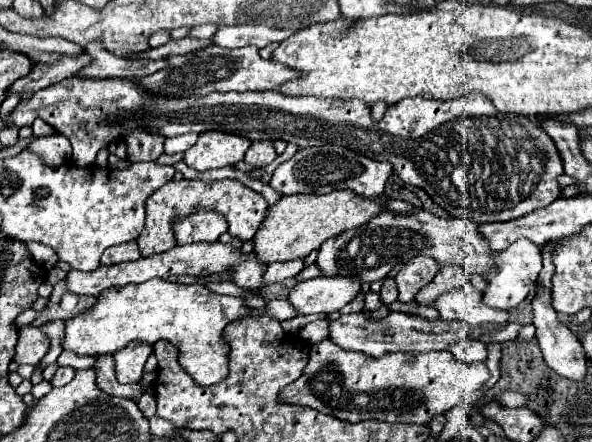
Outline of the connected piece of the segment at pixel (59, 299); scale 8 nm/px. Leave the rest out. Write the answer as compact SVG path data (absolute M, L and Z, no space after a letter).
M60 281L54 285L48 307L38 313L38 317L32 325L38 327L38 325L52 321L52 319L68 319L68 317L84 311L86 307L90 307L94 301L96 301L96 297L82 297L82 295L72 295L72 293L68 295L66 283Z

